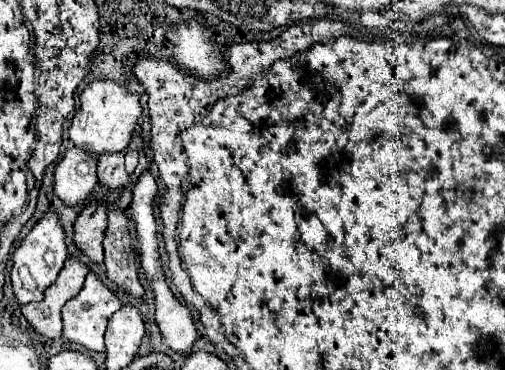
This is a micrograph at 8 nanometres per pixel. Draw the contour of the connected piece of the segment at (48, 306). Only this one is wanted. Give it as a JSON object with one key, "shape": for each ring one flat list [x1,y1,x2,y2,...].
{"shape":[[70,257,60,271,60,277,44,291,44,299,40,303,24,305,22,313,28,323,42,335,50,339,62,337,62,317,60,311,68,299,76,297,84,287,84,279,88,275,88,265]]}

